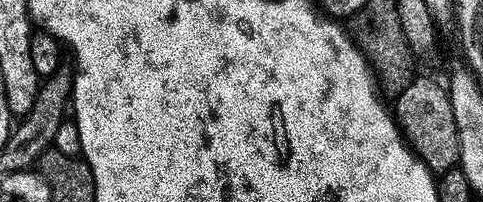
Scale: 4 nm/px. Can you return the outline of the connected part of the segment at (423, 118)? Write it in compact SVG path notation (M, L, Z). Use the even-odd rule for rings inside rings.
M413 76L394 101L394 116L406 130L410 144L433 175L443 175L460 163L459 135L449 90L432 77Z

